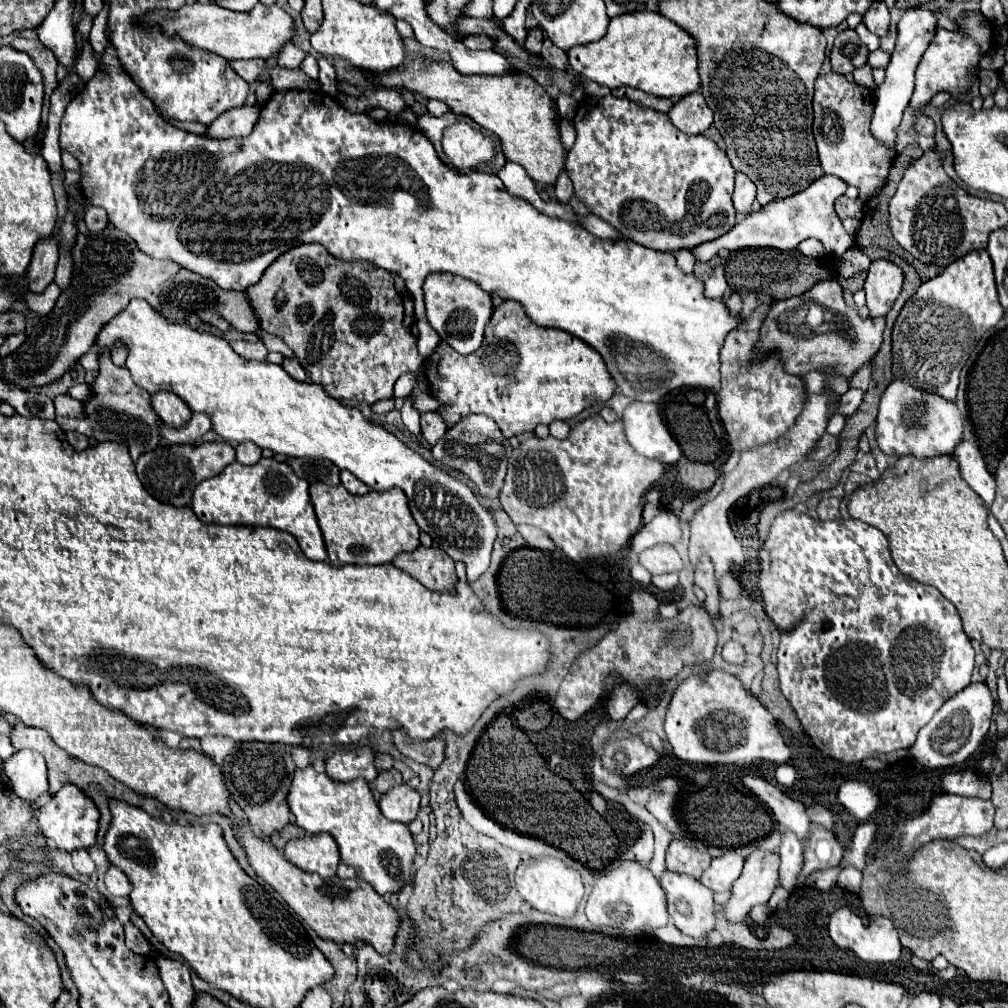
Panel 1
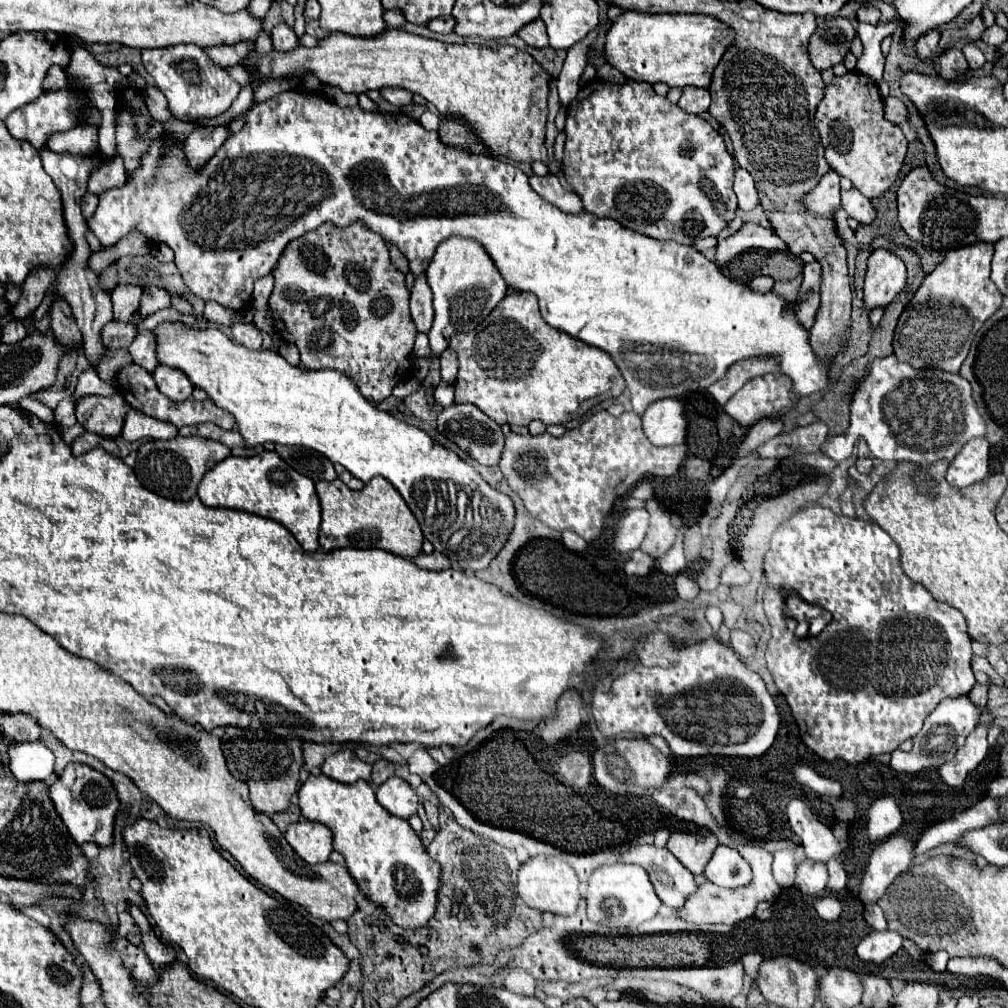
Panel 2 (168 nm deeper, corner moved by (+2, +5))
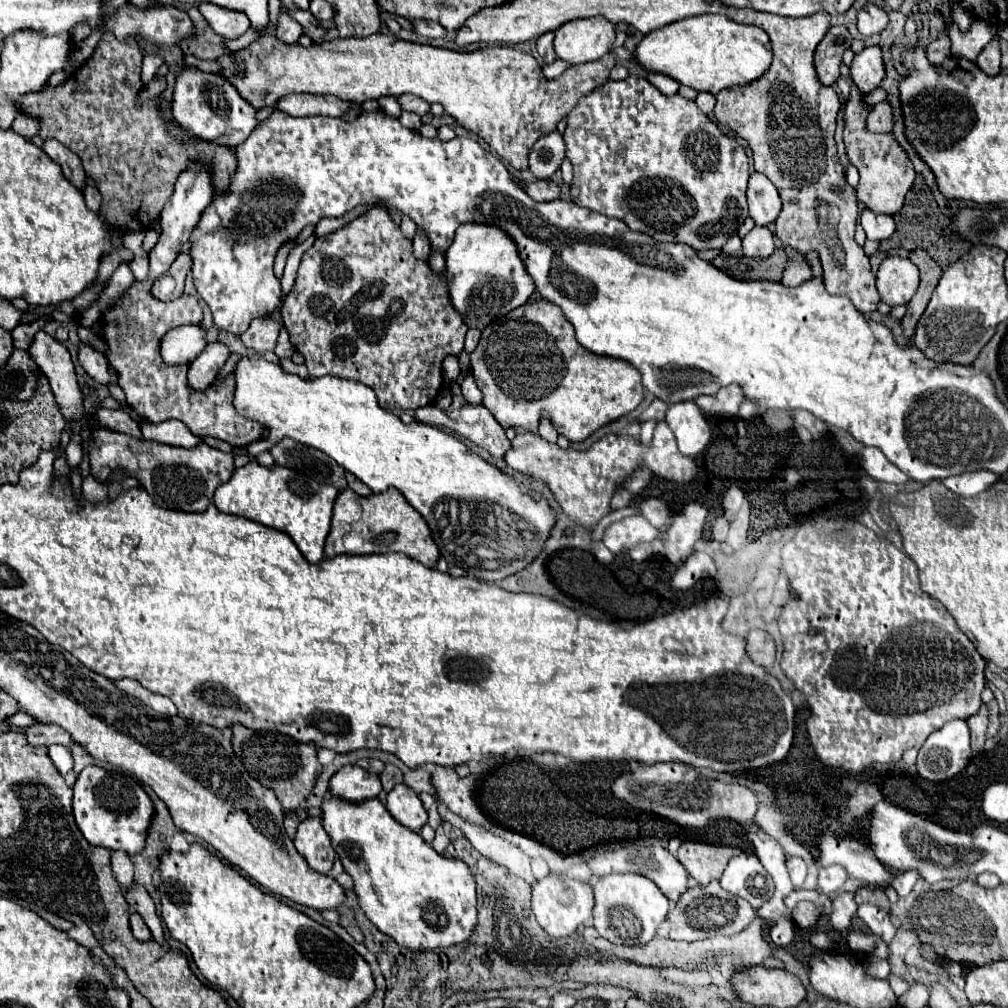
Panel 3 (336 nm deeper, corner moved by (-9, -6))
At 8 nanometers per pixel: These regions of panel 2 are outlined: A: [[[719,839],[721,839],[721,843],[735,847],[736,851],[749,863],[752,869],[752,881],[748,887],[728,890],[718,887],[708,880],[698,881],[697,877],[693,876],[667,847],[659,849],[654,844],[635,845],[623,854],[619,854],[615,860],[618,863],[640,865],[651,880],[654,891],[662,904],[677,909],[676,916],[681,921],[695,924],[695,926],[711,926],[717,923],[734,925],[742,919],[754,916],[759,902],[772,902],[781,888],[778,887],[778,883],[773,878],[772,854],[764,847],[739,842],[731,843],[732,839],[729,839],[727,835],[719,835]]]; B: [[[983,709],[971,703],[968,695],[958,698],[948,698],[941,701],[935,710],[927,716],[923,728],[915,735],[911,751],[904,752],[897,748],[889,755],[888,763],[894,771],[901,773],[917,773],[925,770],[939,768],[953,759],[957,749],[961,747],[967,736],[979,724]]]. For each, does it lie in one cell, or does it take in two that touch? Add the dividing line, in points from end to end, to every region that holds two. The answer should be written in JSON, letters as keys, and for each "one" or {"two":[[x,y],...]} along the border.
{"A":{"two":[[699,881],[688,895],[678,910]]},"B":"one"}

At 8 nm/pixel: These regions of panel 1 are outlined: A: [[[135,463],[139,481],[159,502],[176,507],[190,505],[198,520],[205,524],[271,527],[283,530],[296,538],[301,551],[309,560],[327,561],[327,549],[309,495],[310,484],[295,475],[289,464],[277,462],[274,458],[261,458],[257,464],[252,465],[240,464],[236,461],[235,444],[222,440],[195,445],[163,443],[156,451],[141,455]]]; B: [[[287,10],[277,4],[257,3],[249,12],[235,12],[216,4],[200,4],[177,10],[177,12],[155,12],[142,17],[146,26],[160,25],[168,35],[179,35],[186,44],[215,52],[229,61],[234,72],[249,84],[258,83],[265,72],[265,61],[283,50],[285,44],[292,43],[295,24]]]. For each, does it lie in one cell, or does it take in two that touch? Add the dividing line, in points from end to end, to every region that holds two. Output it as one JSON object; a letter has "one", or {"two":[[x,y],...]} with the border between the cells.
{"A":{"two":[[236,461],[227,465],[213,477],[203,479],[192,490],[190,505]]},"B":{"two":[[264,61],[260,58],[252,58],[237,59],[229,62]]}}

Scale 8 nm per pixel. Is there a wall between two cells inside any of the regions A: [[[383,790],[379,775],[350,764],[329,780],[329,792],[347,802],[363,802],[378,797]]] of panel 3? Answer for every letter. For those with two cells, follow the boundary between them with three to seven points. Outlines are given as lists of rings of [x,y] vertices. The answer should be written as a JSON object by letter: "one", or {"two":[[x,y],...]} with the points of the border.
{"A":"one"}

